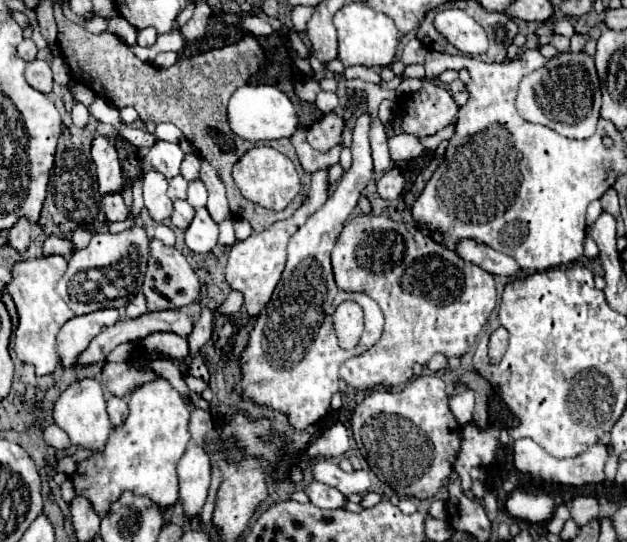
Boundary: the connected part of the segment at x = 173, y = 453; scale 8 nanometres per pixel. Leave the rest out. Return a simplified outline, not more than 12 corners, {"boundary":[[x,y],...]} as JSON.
{"boundary":[[162,377],[130,395],[106,451],[70,475],[100,517],[122,491],[164,509],[190,407]]}

